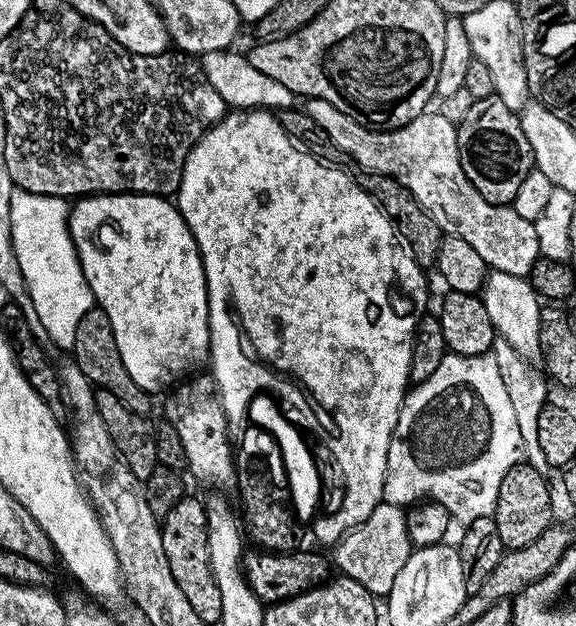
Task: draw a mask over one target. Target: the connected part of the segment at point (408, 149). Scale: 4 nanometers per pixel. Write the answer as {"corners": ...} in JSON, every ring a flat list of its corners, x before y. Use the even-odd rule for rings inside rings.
{"corners":[[315,97,305,102,304,112,316,124,324,127,324,131,328,131,328,139,348,154,355,166,358,165,372,173,383,173,400,182,418,200,418,206,442,228,443,234,464,239,464,243,470,244,491,270,529,278,532,267,540,256,534,222,520,219,520,215,516,215,516,211,510,205,488,203,488,199,484,199,484,195,480,195,480,191,472,187,468,175,464,175,464,167,460,167,458,131,455,122,444,119,441,111,421,113,416,119,412,119,412,123,399,129,371,129,356,123,356,119,344,115,344,111,336,111,332,103,324,103,324,99]]}

